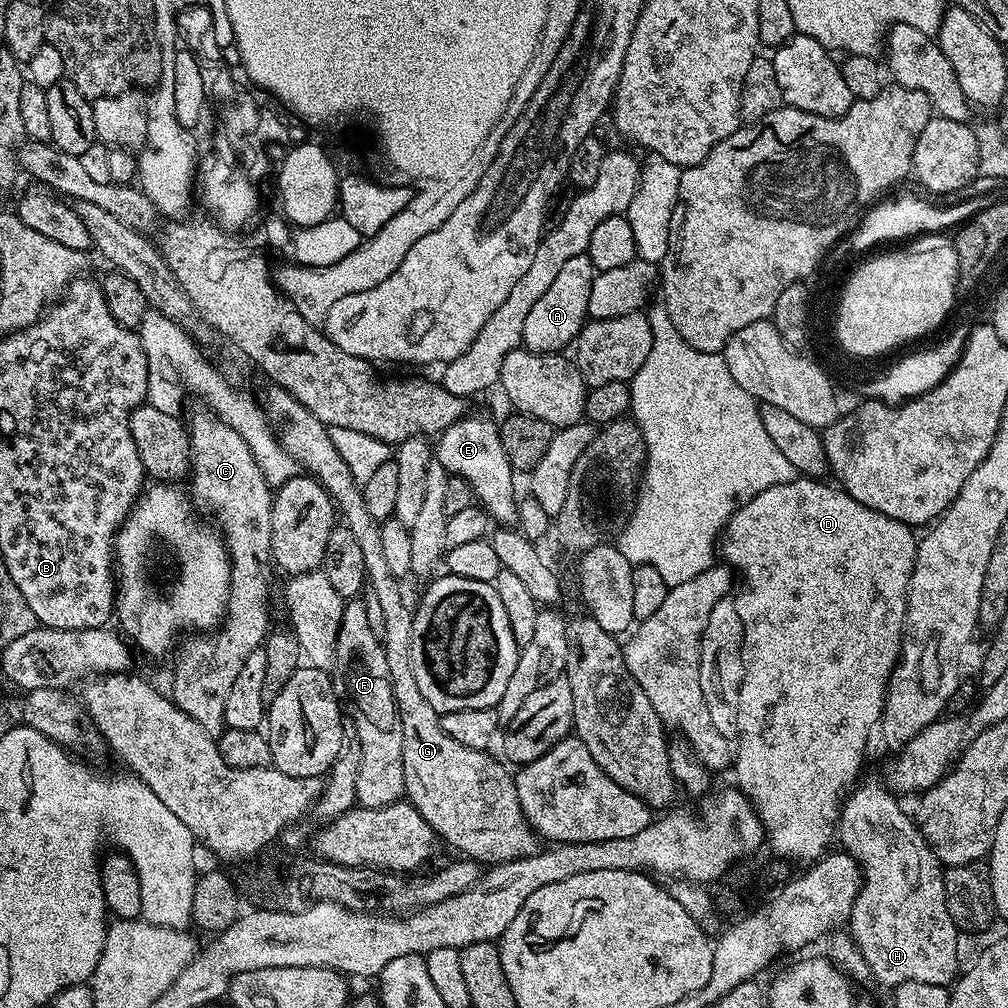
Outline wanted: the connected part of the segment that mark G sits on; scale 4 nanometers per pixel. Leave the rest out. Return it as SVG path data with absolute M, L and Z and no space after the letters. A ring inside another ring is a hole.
M275 386L269 387L269 389L264 400L262 399L262 407L269 424L272 425L272 431L276 433L276 438L285 452L290 453L296 459L297 465L305 473L311 474L331 493L343 523L350 530L350 534L354 534L358 546L362 549L362 558L366 561L366 582L370 587L371 595L376 597L379 605L382 606L383 617L386 620L386 636L382 641L386 654L386 666L390 666L394 702L398 706L398 714L402 718L402 774L404 775L404 796L407 803L414 805L418 814L422 814L424 821L430 825L443 843L445 840L450 847L460 851L458 853L461 857L474 860L481 866L505 864L541 851L541 837L537 836L522 814L513 773L511 771L508 773L509 769L499 759L496 761L491 756L493 754L491 751L462 746L462 742L454 742L454 738L450 738L450 734L446 734L446 730L442 730L441 713L436 712L434 706L430 706L430 702L426 702L422 690L418 690L418 682L414 678L414 666L412 665L413 609L410 604L408 608L403 594L400 593L401 581L390 574L386 553L382 551L380 524L366 510L361 485L356 484L354 475L350 474L348 466L338 454L338 450L334 448L328 434L328 425L318 422L318 418L314 418L314 414L310 414L310 410L306 410L306 406L302 406L302 402L298 402L286 390Z

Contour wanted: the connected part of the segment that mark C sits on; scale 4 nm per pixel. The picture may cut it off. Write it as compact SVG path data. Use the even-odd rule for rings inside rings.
M203 410L190 420L190 437L192 439L192 466L190 481L196 487L196 496L224 515L228 526L226 533L227 550L231 557L231 588L229 590L226 619L219 629L220 637L213 644L196 644L184 652L184 657L176 664L176 677L172 680L171 700L194 722L198 722L207 732L219 734L224 731L224 711L226 697L234 686L234 678L238 678L246 657L261 647L264 637L270 631L268 625L268 568L270 549L272 547L272 497L273 489L266 482L258 462L254 462L254 454L240 434L226 422L222 422L211 411Z

